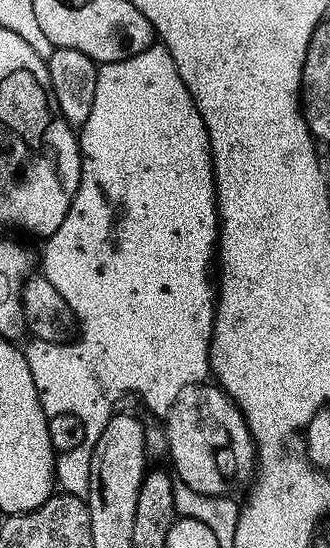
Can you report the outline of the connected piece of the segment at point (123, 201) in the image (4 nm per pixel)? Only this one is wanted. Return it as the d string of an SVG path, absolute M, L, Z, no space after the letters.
M162 45L149 46L133 57L116 63L104 63L99 67L97 97L93 97L93 113L89 115L89 121L83 123L77 138L81 152L81 181L73 197L73 205L69 205L69 213L65 213L65 221L61 221L61 229L57 229L57 233L53 233L46 240L47 248L43 251L43 259L41 255L41 271L43 267L42 274L53 285L53 289L57 289L57 293L65 297L69 309L75 314L79 340L76 343L71 343L72 341L62 343L31 341L31 344L25 347L25 354L33 373L33 385L37 385L43 412L48 417L72 415L85 425L84 446L58 454L55 478L58 488L64 494L86 500L92 487L93 448L100 441L107 422L110 421L112 415L116 414L115 402L119 399L119 391L132 391L133 394L139 395L140 401L153 414L163 417L173 405L173 401L181 397L181 389L192 387L195 383L202 383L208 378L211 370L211 338L215 332L217 291L213 286L212 272L210 275L207 270L210 267L212 270L213 256L216 254L219 242L219 205L215 202L215 164L207 126L185 81L181 81L181 73L177 73L177 65L173 57Z

